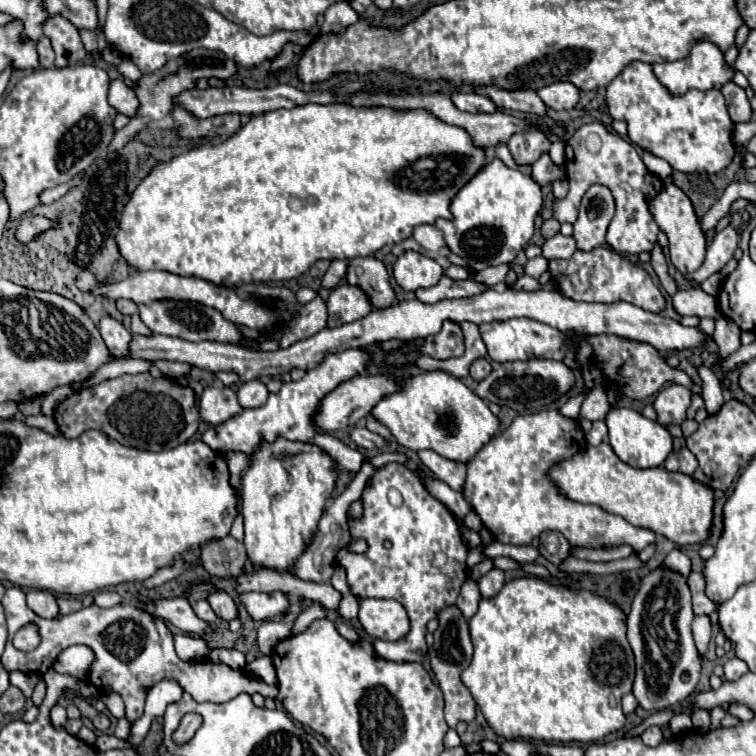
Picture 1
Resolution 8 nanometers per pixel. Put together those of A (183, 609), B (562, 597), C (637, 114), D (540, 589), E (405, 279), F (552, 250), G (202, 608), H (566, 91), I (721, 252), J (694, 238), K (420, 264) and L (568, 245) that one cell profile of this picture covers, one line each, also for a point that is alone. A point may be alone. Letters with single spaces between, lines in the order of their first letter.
A
B D
C
E K
F L
G
H
I
J

